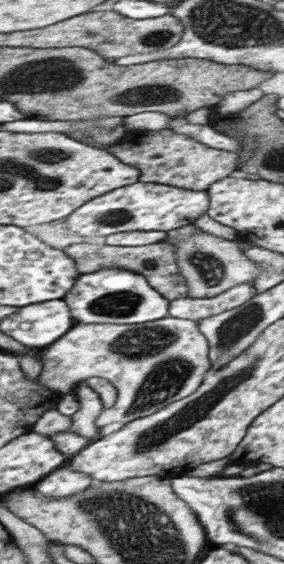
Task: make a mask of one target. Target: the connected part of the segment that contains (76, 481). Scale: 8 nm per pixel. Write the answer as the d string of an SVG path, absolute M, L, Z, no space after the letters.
M63 467L61 471L55 471L45 481L39 483L37 491L49 497L69 497L75 493L81 493L93 485L93 477L73 471L71 467Z

